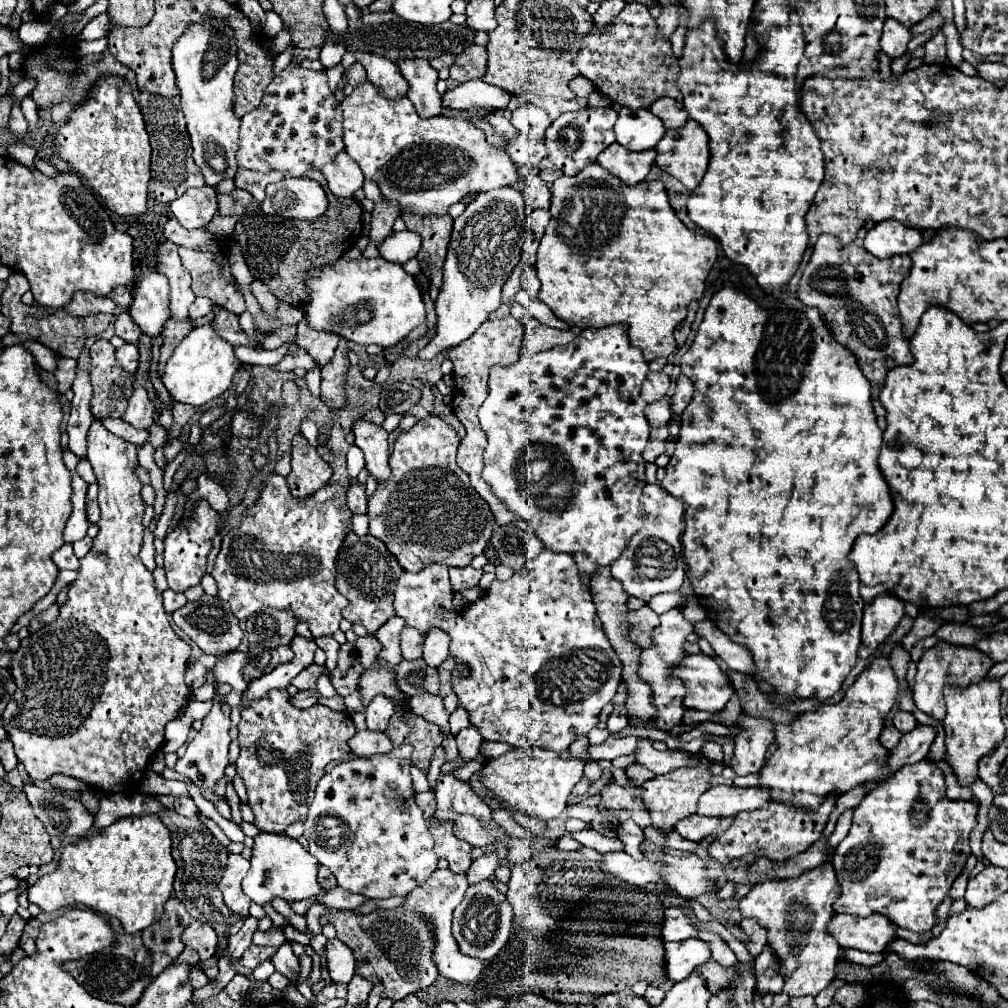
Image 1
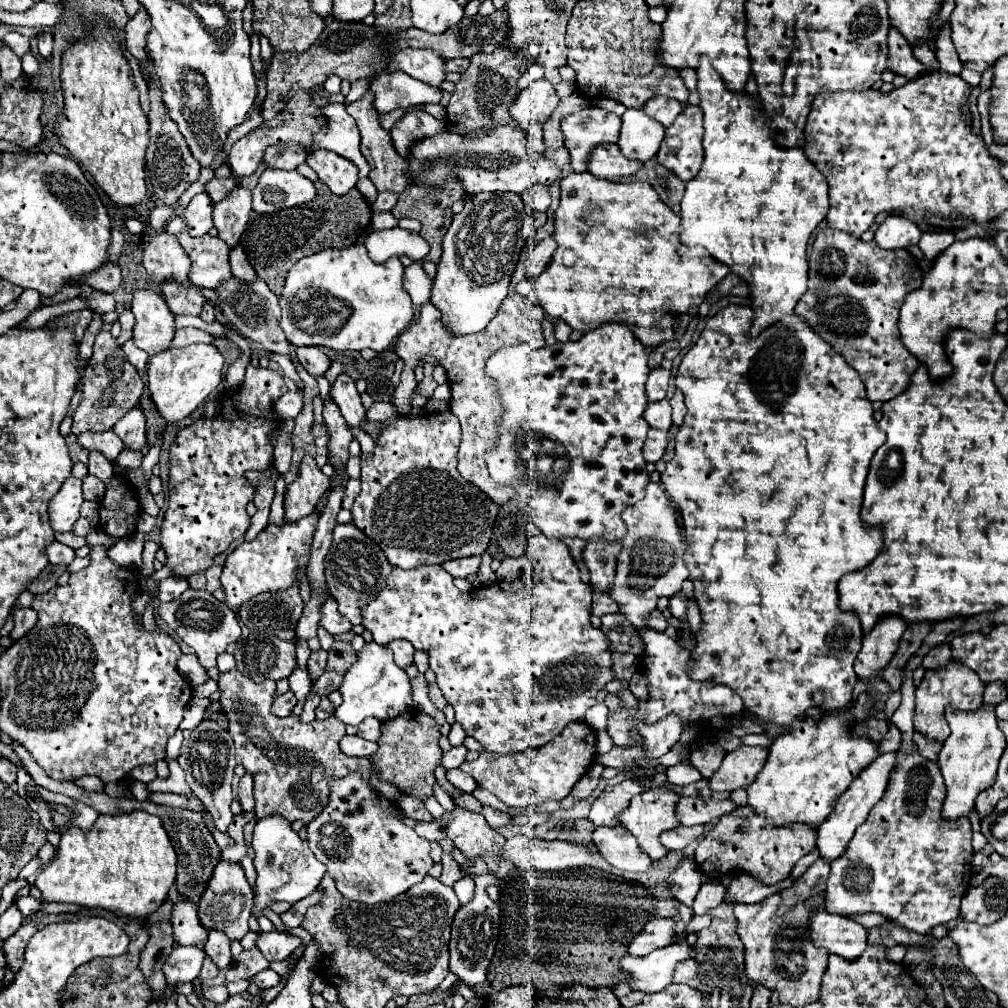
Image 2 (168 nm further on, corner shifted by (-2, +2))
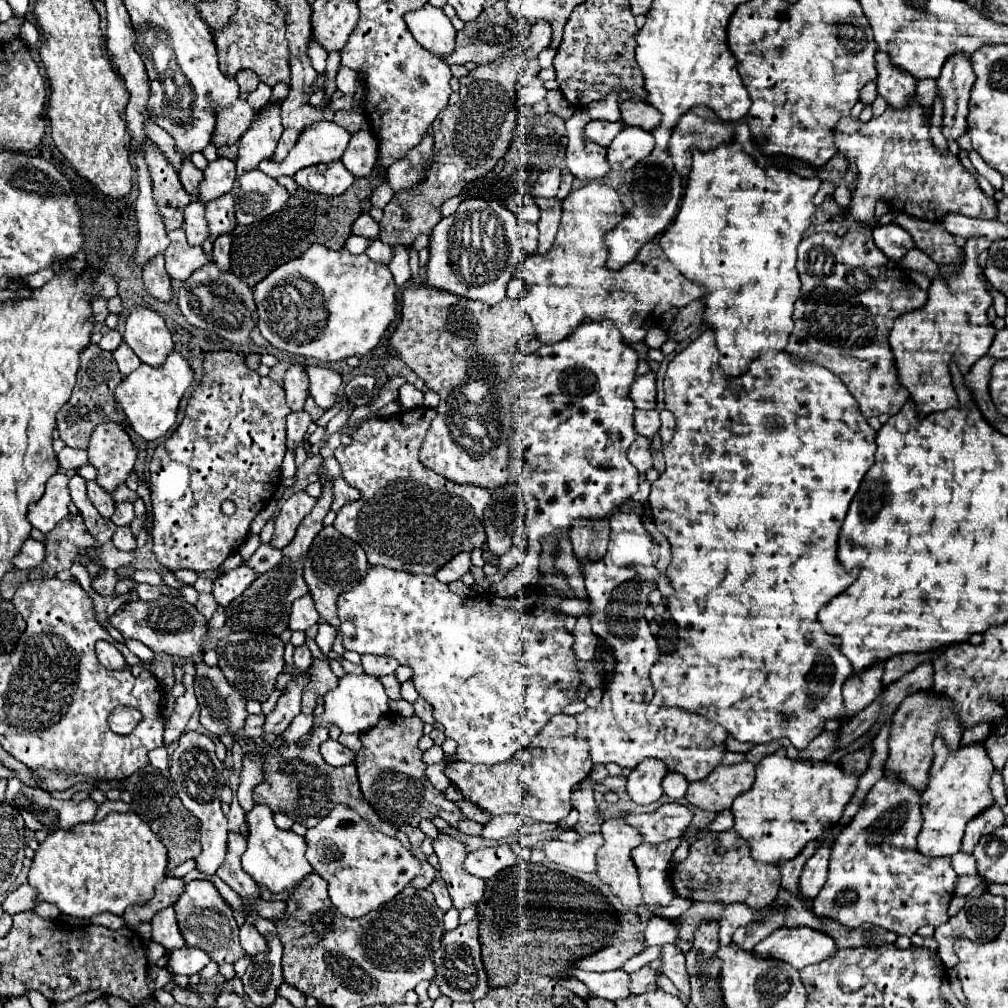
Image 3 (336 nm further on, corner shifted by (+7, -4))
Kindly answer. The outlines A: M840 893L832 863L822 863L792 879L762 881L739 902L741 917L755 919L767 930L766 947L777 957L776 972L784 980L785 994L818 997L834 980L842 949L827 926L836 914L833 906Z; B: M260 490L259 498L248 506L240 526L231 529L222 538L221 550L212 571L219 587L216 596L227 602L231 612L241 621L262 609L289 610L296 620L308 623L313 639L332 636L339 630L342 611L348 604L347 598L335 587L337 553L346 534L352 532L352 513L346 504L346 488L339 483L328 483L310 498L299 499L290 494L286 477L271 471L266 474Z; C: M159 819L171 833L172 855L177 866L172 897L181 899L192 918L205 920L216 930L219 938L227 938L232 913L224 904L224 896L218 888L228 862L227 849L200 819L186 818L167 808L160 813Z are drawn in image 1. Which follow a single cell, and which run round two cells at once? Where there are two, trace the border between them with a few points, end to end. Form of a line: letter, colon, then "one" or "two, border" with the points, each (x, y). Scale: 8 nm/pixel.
A: one
B: one
C: one

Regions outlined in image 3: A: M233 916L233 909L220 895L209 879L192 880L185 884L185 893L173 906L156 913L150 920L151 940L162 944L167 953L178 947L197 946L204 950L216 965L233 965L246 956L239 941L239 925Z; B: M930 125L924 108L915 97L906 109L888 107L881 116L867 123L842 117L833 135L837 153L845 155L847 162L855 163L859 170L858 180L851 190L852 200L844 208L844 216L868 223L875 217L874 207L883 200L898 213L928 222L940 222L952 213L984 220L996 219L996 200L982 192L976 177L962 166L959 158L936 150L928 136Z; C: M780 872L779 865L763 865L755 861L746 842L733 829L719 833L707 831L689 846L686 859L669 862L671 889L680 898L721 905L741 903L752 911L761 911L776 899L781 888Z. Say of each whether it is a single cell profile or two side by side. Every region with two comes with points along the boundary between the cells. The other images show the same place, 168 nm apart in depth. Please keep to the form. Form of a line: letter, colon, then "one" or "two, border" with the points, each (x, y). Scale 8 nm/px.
A: two, border (173, 906), (177, 928), (185, 945)
B: one
C: one

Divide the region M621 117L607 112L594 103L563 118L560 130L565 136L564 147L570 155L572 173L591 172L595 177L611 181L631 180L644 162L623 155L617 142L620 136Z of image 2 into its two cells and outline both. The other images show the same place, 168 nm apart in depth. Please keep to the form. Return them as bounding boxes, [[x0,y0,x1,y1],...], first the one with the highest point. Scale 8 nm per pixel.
[[560,103,621,173],[588,143,644,181]]

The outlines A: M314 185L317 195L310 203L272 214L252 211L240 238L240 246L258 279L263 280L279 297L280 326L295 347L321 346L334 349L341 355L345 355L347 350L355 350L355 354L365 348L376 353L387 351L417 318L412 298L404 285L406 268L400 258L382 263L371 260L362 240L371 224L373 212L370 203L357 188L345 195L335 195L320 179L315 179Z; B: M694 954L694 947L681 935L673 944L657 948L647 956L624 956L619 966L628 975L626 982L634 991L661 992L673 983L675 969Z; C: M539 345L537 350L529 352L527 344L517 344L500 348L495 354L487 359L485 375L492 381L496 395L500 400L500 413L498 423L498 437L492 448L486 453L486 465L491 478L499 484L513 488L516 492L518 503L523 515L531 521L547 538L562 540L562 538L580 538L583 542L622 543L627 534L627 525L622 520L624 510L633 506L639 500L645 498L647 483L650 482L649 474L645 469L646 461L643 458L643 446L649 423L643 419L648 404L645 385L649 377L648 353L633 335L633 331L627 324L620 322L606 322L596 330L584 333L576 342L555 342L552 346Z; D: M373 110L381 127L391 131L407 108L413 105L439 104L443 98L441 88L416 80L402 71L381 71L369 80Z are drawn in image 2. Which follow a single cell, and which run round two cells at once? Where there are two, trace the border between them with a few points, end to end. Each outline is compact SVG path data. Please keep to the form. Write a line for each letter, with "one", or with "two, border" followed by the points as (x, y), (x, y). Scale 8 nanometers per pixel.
A: two, border (361, 242), (338, 249), (321, 249), (303, 256), (286, 274), (279, 297)
B: one
C: one
D: two, border (406, 108), (398, 107), (386, 112), (377, 113)

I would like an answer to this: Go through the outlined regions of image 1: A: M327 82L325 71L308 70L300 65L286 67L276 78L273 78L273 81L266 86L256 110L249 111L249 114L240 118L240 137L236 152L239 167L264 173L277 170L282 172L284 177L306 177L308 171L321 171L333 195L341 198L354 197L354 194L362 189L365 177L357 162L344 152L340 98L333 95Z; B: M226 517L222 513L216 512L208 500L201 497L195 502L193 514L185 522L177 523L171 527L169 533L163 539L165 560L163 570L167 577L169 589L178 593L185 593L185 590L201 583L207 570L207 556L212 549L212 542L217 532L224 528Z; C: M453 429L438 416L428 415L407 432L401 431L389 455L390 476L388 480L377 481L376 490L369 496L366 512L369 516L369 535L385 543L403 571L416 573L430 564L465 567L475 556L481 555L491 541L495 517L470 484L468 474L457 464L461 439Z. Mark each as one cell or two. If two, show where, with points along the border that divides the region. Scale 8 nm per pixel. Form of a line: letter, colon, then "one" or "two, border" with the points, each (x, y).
A: two, border (343, 151), (340, 151), (332, 161), (325, 164), (319, 170)
B: one
C: one

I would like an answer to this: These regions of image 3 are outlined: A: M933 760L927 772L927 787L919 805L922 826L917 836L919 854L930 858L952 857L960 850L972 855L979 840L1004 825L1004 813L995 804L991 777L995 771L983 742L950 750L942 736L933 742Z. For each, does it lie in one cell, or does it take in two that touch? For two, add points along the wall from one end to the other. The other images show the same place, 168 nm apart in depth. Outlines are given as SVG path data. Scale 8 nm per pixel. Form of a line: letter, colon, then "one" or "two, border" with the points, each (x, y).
A: two, border (994, 804), (974, 817), (965, 826), (960, 849)

